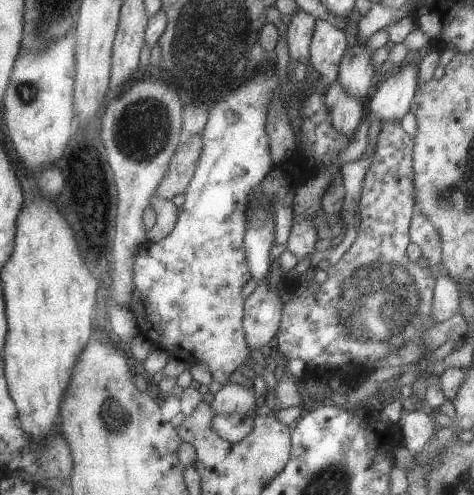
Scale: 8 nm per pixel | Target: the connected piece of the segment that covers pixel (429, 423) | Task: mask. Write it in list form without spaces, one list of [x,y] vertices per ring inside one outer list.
[[[401,408],[401,414],[397,422],[399,434],[401,434],[401,445],[413,455],[419,454],[425,444],[433,438],[435,434],[433,419],[426,409],[415,408],[405,412]]]

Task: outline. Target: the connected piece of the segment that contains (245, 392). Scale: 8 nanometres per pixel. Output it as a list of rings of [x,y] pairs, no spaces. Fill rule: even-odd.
[[[228,381],[214,395],[210,403],[212,409],[221,414],[245,413],[253,415],[259,412],[255,403],[255,390],[241,384]]]

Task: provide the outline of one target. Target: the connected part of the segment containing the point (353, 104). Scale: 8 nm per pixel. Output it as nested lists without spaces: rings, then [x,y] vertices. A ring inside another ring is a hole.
[[[337,78],[328,85],[324,94],[323,100],[325,100],[325,108],[327,108],[333,130],[352,140],[355,130],[363,118],[366,103],[347,94],[343,90],[343,86],[337,82]]]

